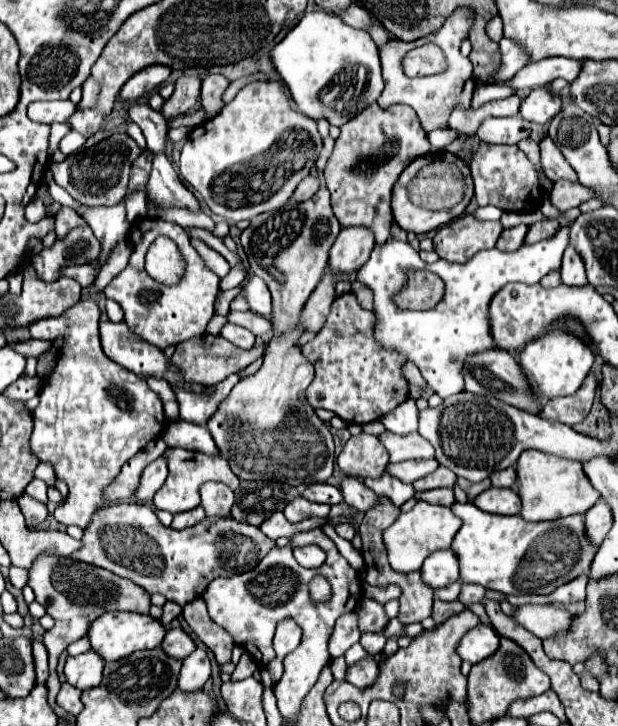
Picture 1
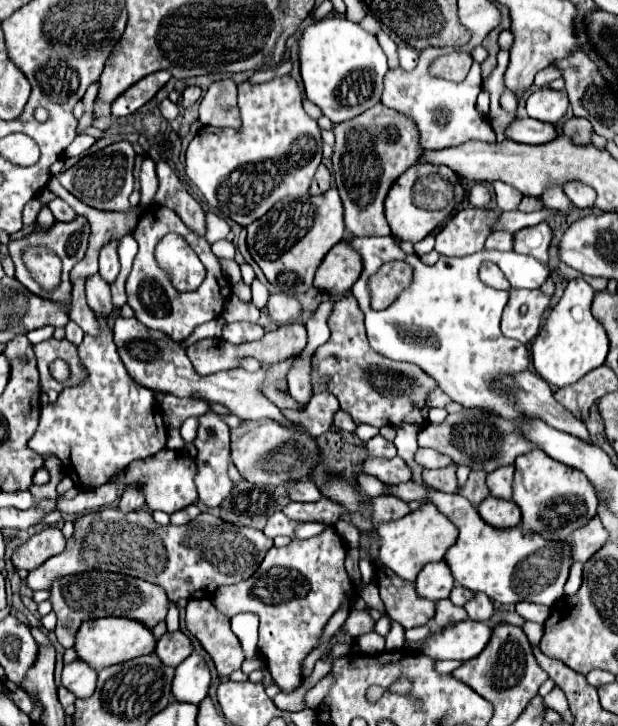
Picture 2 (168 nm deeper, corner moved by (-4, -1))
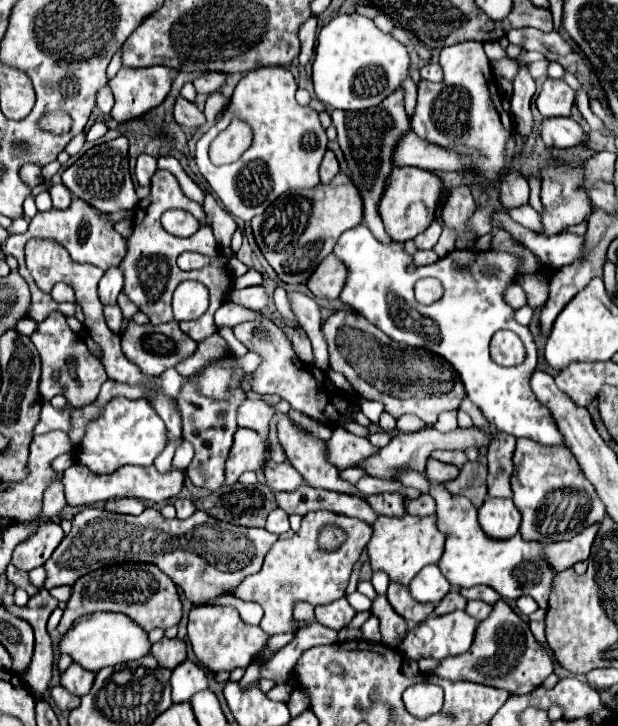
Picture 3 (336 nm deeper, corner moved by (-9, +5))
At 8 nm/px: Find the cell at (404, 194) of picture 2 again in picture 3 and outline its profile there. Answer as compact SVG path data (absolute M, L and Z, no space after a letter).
M407 166L393 168L391 176L387 178L385 194L379 202L379 214L385 222L391 240L407 242L413 240L417 234L425 232L425 228L429 228L429 224L435 220L441 192L443 192L443 182L435 172L421 168L407 168Z

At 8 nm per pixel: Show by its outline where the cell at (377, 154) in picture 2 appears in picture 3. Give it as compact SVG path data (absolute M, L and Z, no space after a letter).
M399 88L389 98L381 102L381 108L369 108L365 112L345 112L345 110L333 110L331 112L333 126L339 134L339 146L345 154L349 176L353 184L357 186L361 200L363 200L363 224L373 232L373 236L379 242L391 242L391 236L387 234L383 220L379 216L377 204L385 190L385 180L389 178L393 170L393 152L397 142L405 136L405 132L411 130L409 116L403 108L403 90Z

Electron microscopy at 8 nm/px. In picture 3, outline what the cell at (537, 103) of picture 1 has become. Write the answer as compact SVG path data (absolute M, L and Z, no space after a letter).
M547 78L535 104L543 114L543 118L553 118L553 116L569 116L573 102L575 94L563 80Z

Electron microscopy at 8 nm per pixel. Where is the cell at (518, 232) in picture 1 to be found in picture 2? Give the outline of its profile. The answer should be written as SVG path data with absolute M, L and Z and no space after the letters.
M492 232L486 240L486 250L512 250L514 236L510 232Z

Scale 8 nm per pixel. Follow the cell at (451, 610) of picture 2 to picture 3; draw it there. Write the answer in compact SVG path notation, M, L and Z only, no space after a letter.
M451 590L437 606L435 606L435 614L449 614L449 612L455 612L455 610L465 610L467 606L467 600L457 592L457 590Z

